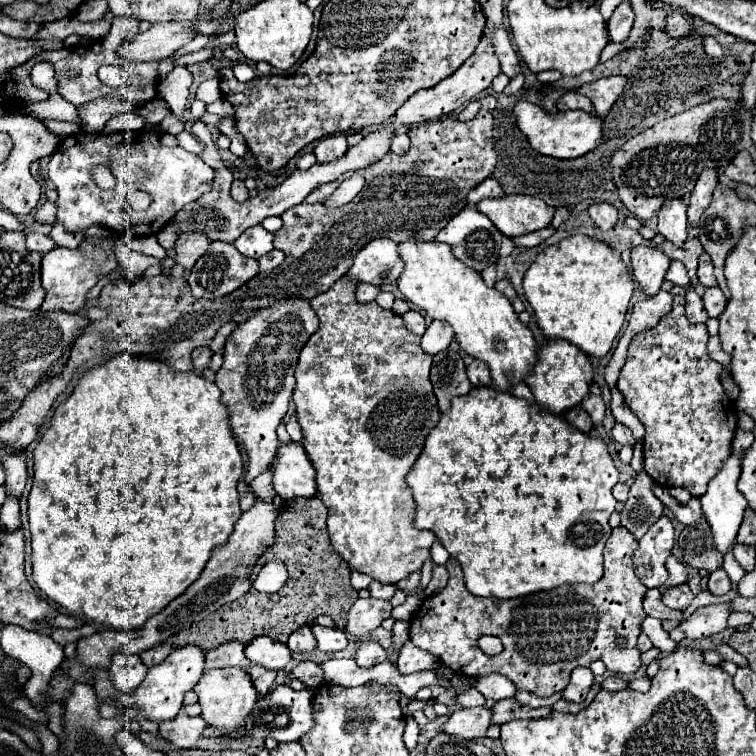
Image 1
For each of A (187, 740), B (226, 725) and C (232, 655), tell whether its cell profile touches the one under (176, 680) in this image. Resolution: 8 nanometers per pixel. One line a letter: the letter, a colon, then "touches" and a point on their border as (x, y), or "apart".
A: touches (171, 719)
B: touches (197, 680)
C: touches (204, 660)

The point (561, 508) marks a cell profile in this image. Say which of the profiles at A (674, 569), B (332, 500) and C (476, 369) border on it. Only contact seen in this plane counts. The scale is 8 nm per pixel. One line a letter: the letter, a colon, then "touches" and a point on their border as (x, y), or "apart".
A: apart
B: touches (410, 487)
C: touches (482, 385)

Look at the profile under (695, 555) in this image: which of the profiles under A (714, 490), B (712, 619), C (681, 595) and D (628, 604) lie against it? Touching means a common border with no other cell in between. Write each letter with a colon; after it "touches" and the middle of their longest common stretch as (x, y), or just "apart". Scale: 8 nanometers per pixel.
A: touches (712, 536)
B: apart
C: apart
D: apart

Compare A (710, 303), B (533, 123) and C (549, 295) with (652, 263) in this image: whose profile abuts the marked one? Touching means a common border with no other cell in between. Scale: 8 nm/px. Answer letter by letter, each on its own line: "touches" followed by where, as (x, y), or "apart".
A: apart
B: apart
C: touches (632, 275)

